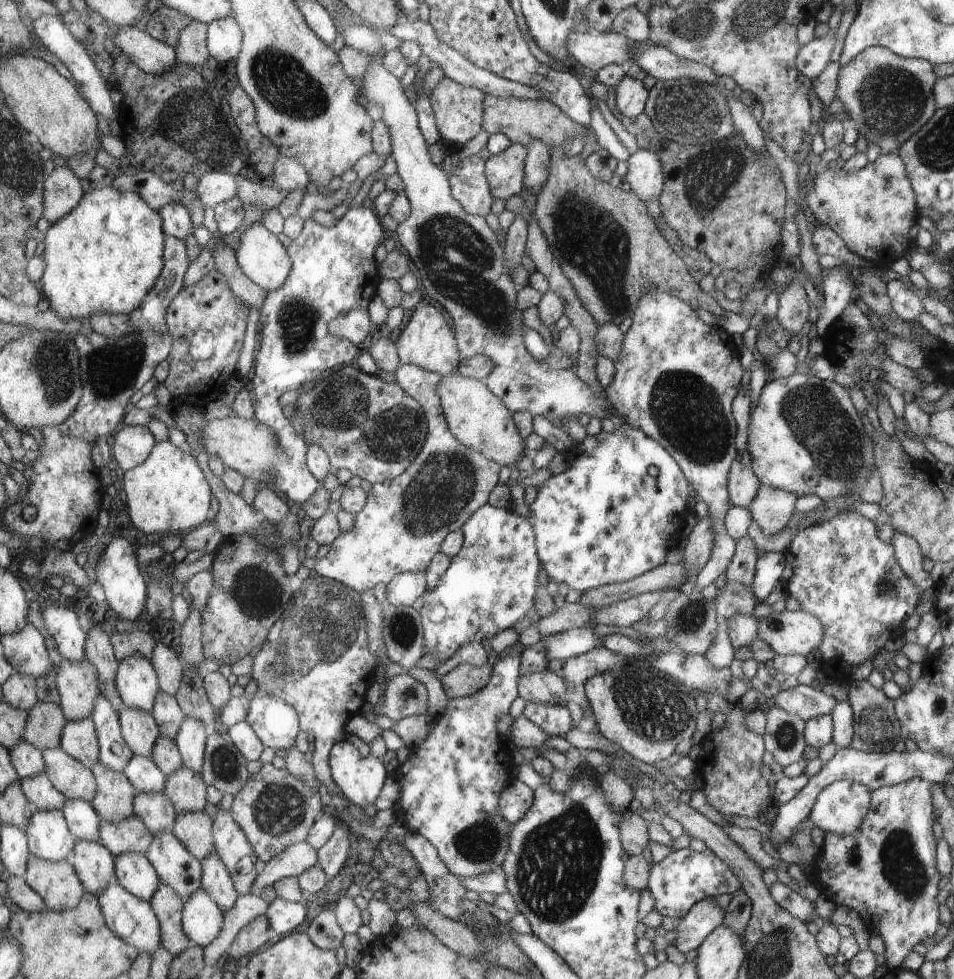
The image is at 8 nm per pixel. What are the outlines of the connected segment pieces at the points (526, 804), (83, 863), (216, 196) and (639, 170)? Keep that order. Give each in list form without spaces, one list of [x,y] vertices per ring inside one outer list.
[[[512,780],[506,789],[499,794],[499,806],[502,817],[512,825],[516,825],[533,804],[533,791],[530,786]]]
[[[78,839],[75,845],[74,866],[86,893],[98,898],[114,878],[115,854],[100,843],[100,840]]]
[[[207,171],[197,180],[196,194],[210,208],[237,197],[238,184],[234,175],[221,171]]]
[[[639,148],[628,158],[628,173],[624,180],[630,183],[631,192],[634,192],[641,200],[659,198],[664,185],[663,162],[654,150]]]

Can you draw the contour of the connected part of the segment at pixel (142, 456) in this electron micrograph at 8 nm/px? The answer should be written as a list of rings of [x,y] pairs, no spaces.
[[[126,425],[114,436],[113,464],[117,464],[120,469],[129,472],[148,459],[156,444],[156,440],[147,426]]]

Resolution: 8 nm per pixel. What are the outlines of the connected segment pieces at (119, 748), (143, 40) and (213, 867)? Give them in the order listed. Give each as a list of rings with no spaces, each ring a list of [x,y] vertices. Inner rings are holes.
[[[100,690],[98,702],[91,713],[99,743],[99,762],[114,771],[124,771],[133,753],[121,734],[119,712]]]
[[[131,24],[120,27],[115,35],[121,55],[126,56],[137,68],[152,75],[164,75],[178,63],[175,48],[155,40],[145,31]]]
[[[213,852],[202,862],[202,886],[225,912],[230,911],[238,899],[229,869],[220,855]]]

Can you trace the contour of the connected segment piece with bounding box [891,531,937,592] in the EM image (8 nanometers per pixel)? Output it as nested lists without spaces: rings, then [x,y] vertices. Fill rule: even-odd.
[[[896,531],[891,544],[895,546],[895,557],[898,558],[903,572],[915,582],[915,586],[920,592],[925,592],[937,585],[932,580],[931,574],[922,567],[925,557],[922,555],[918,544],[910,536]]]

